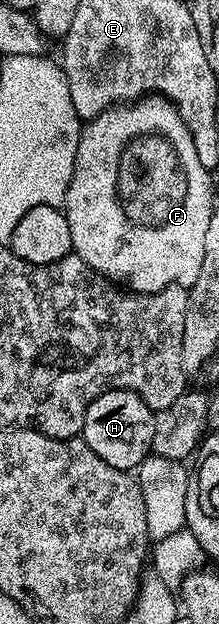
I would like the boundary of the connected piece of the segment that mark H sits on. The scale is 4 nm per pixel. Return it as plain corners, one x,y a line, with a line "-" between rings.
110,388
88,403
82,439
90,446
90,450
94,450
94,454
98,454
98,458
102,458
102,462
110,462
110,466
115,468
136,470
150,455
155,429
155,415
137,392

